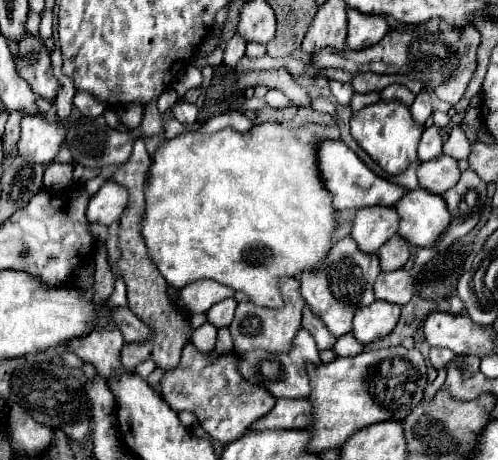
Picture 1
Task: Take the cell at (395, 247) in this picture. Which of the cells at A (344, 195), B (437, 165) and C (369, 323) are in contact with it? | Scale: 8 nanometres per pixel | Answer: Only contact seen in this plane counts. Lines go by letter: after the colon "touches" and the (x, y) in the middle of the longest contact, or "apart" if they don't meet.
A: apart
B: apart
C: apart

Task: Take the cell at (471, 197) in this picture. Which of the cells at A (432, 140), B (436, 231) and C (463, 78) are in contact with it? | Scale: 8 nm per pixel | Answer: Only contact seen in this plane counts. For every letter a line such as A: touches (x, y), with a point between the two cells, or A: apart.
A: apart
B: touches (450, 220)
C: apart

